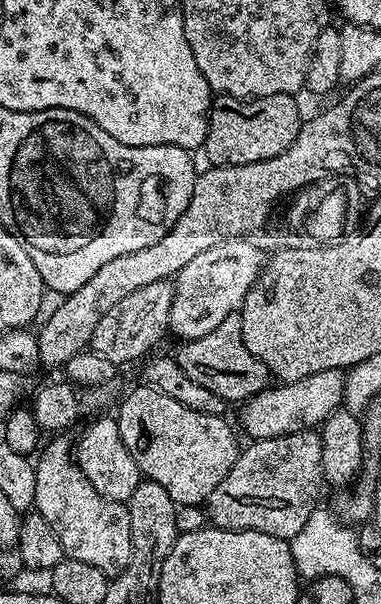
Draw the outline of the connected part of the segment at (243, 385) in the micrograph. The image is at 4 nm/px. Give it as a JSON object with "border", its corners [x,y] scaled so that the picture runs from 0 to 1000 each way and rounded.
{"border":[[[627,515],[601,518],[570,545],[538,551],[538,558],[493,561],[478,570],[470,583],[457,583],[459,593],[486,611],[501,629],[517,637],[570,651],[570,657],[593,661],[598,669],[627,671],[685,651],[698,641],[714,639],[717,623],[711,614],[654,578],[643,578],[643,558],[633,558],[633,525]]]}

